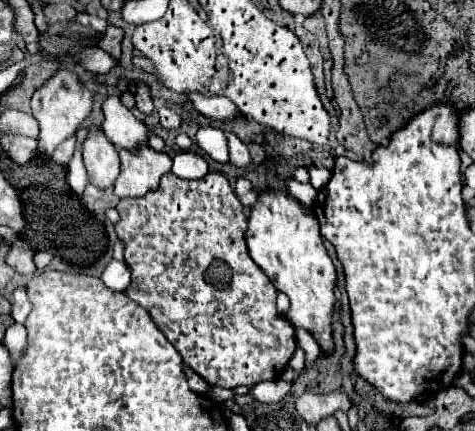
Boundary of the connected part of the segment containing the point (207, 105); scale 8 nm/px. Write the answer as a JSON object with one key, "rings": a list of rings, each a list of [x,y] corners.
{"rings":[[[191,93],[189,99],[193,101],[195,109],[201,115],[205,115],[213,121],[233,121],[241,115],[239,109],[233,105],[233,101],[229,101],[227,97],[217,97],[217,95],[205,97],[205,95],[199,95],[199,93]]]}

